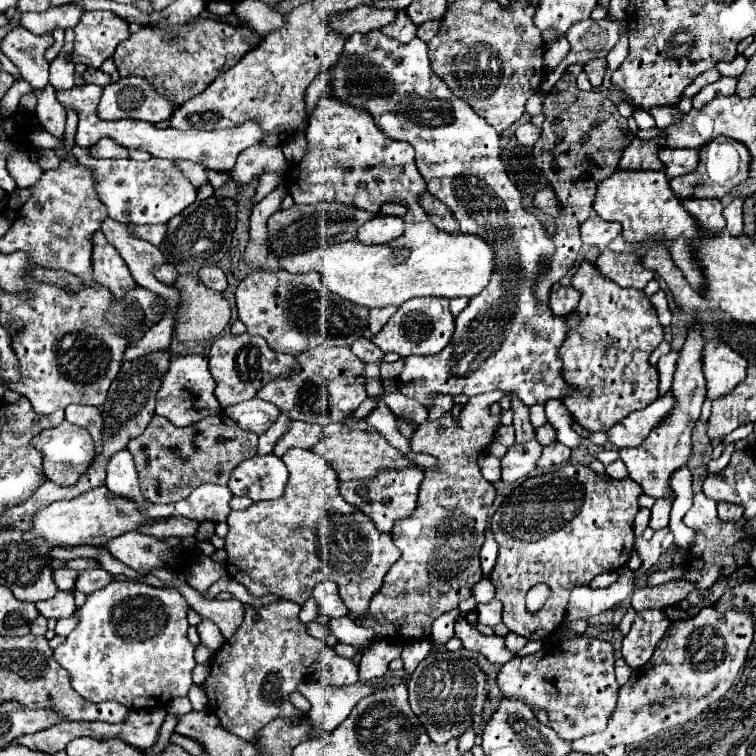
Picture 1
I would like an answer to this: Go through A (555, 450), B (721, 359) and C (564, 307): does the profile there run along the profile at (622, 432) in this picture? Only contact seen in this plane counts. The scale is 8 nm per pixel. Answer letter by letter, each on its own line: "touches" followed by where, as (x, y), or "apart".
A: apart
B: apart
C: apart

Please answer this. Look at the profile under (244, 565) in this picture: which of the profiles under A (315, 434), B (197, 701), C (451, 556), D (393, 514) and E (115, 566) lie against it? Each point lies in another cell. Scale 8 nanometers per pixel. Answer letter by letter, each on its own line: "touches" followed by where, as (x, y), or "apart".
A: touches (296, 447)
B: apart
C: touches (385, 574)
D: touches (360, 510)
E: apart

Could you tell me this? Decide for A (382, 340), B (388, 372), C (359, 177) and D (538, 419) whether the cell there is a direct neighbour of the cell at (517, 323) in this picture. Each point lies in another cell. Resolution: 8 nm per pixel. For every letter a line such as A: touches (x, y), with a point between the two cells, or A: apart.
A: touches (437, 352)
B: touches (401, 368)
C: touches (385, 134)
D: touches (537, 403)

